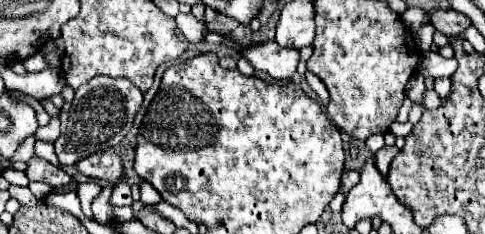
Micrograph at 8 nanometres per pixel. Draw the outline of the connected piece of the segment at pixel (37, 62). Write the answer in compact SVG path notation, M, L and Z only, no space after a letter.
M37 52L35 56L29 56L29 60L23 62L23 66L25 66L25 70L29 73L39 72L41 68L47 68L47 64L45 64L41 52Z

